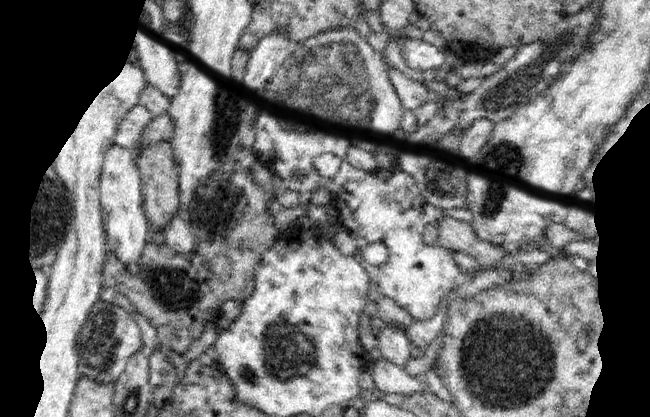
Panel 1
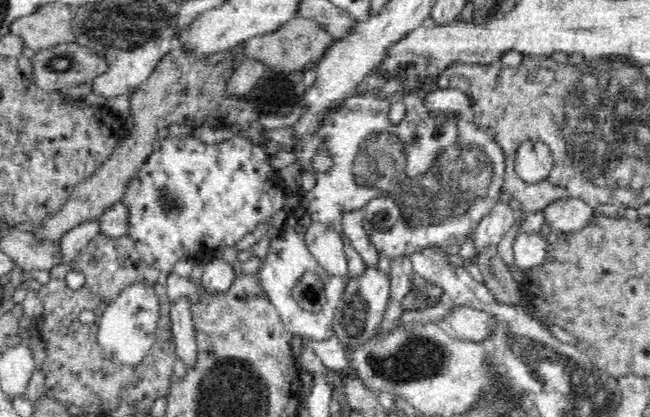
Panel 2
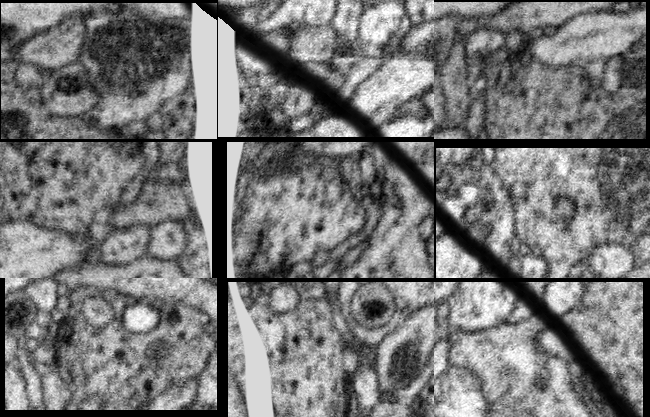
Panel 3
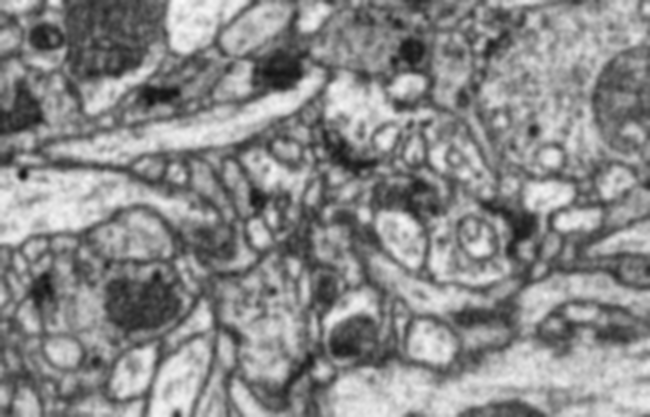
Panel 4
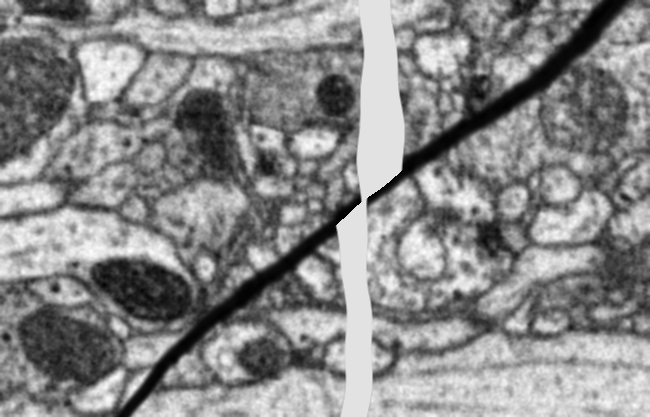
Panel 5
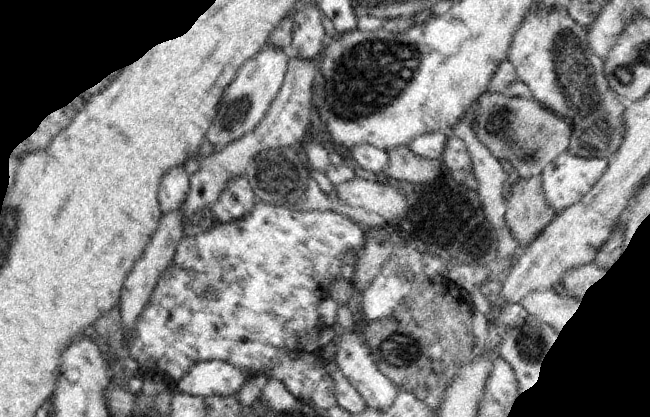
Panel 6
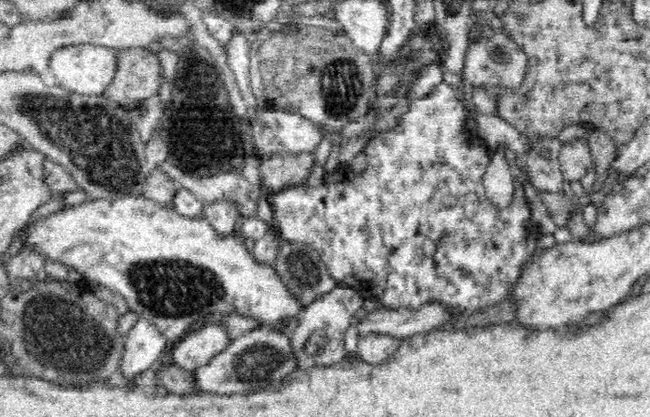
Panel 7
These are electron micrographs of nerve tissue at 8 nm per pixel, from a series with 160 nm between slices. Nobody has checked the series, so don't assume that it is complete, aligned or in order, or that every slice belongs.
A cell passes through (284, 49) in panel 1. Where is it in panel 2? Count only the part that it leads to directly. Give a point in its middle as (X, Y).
(451, 103)

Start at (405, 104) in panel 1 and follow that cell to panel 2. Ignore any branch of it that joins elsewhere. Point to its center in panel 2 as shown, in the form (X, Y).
(492, 229)

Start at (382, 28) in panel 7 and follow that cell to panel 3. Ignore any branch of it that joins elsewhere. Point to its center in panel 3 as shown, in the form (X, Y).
(591, 40)

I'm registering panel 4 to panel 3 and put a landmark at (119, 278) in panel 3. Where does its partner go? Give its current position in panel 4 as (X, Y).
(102, 236)

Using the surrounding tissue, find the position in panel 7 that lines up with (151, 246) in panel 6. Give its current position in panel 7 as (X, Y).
(435, 330)

